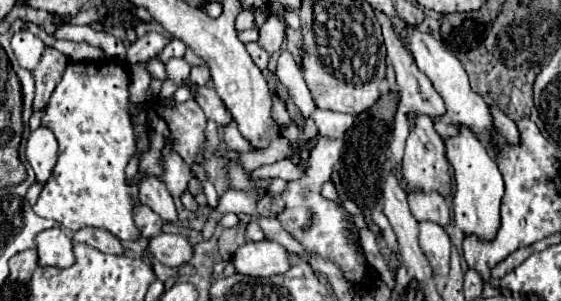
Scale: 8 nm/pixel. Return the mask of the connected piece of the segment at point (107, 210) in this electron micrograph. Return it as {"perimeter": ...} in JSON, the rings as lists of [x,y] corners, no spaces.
{"perimeter":[[[116,61],[112,65],[68,63],[62,81],[52,93],[50,103],[46,107],[46,115],[42,119],[42,125],[48,123],[48,127],[52,127],[60,151],[58,151],[58,163],[34,205],[36,215],[54,219],[64,227],[72,227],[74,231],[82,227],[102,227],[112,235],[116,235],[118,239],[136,239],[140,235],[132,219],[132,209],[138,197],[136,185],[126,185],[126,175],[124,175],[130,157],[136,153],[136,137],[130,119],[134,109],[136,107],[130,105],[128,101],[128,73],[120,63]]]}

